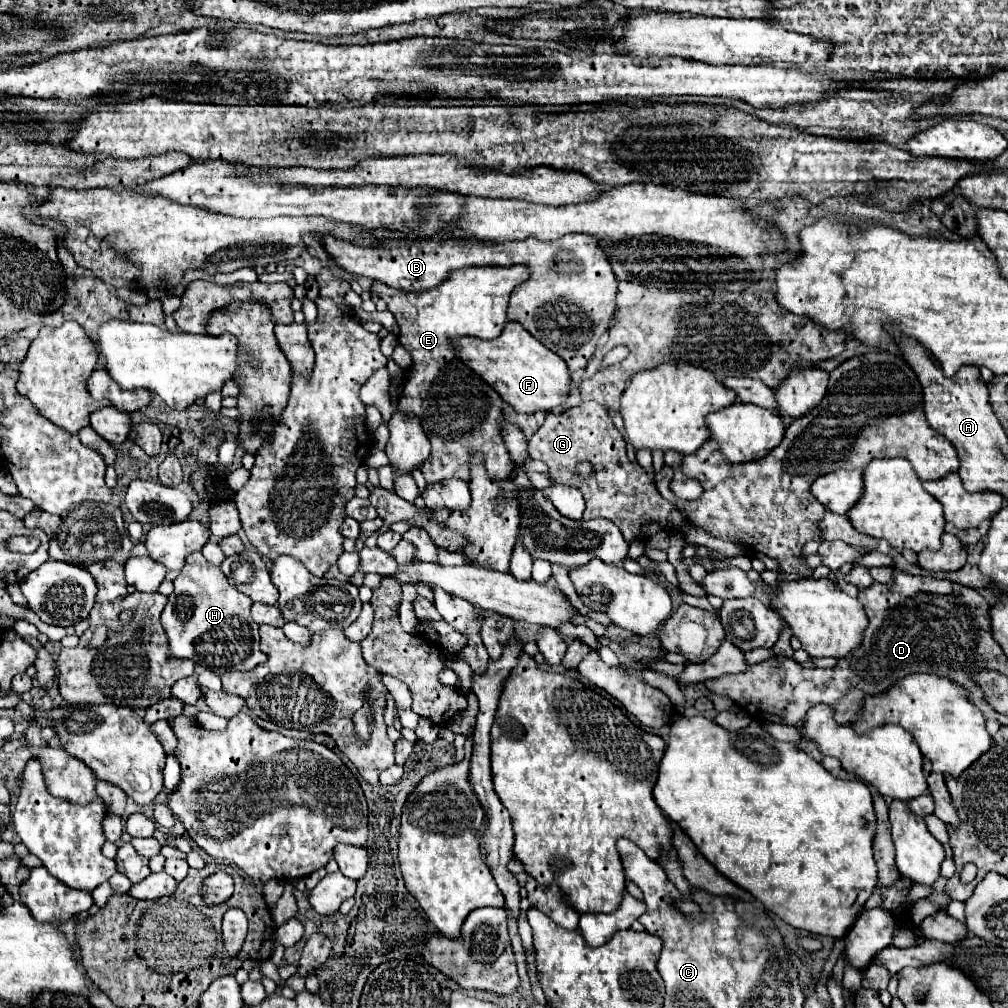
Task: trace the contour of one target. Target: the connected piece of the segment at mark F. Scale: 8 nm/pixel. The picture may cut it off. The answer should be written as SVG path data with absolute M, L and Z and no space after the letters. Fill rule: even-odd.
M506 322L500 338L480 340L464 336L452 340L452 346L456 346L456 356L472 368L474 374L484 378L484 382L488 382L502 396L502 400L520 414L534 414L536 410L550 412L568 398L570 376L566 362L540 344L518 322Z

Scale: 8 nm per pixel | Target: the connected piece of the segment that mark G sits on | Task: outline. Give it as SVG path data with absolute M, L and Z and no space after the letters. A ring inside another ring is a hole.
M582 402L582 406L570 408L564 414L550 414L544 426L528 440L528 446L532 460L542 460L550 466L552 482L572 484L582 490L586 500L584 520L608 518L620 526L628 542L648 540L656 532L668 530L670 512L678 510L676 504L664 500L646 470L636 460L628 458L624 438L612 424L604 406L596 402ZM584 460L594 466L594 476L590 478L582 478L576 470L576 466Z

